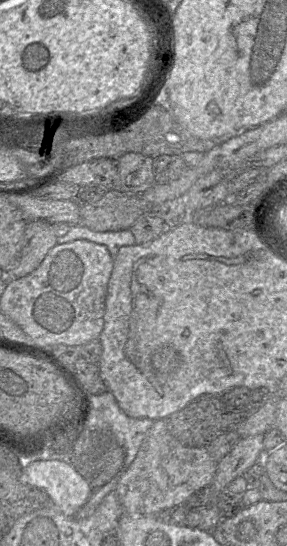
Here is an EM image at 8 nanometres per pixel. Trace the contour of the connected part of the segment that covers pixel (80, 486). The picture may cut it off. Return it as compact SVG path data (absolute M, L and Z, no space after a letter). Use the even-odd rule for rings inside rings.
M67 458L31 462L23 470L22 482L46 491L53 505L68 517L73 517L93 492Z

